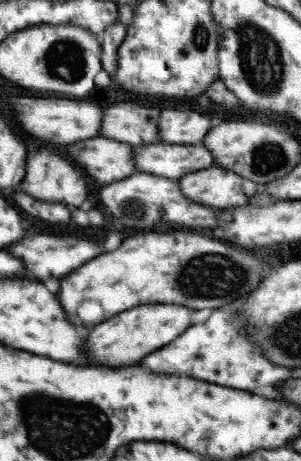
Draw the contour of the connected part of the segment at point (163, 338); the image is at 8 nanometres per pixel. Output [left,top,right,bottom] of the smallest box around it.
[85,304,193,366]

